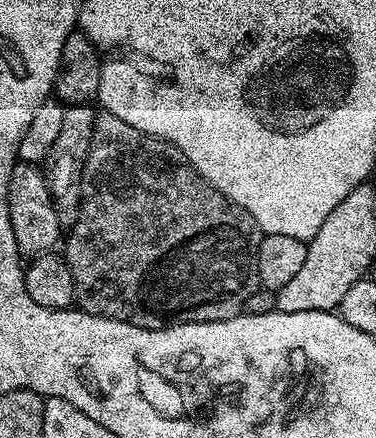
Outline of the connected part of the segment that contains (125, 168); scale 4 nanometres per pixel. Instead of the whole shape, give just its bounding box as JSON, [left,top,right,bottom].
[63,110,263,328]

